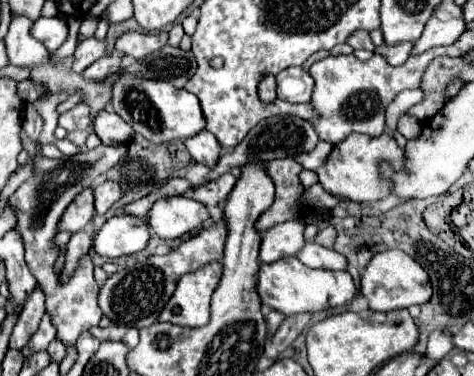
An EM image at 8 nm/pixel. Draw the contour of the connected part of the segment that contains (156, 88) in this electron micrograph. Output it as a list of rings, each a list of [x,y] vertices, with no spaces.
[[[119,76],[113,88],[113,108],[137,134],[145,136],[153,144],[187,140],[205,130],[205,116],[197,96],[159,80],[137,80],[135,76]]]

